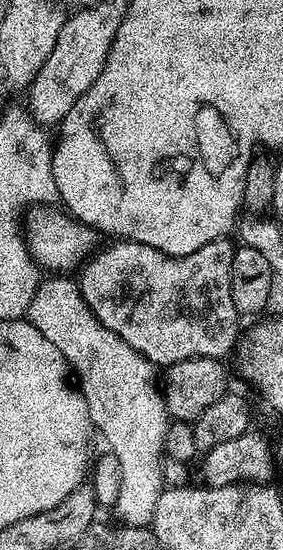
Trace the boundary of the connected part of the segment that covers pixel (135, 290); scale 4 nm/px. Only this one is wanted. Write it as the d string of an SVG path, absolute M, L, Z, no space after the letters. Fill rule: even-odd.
M228 236L220 237L207 243L207 247L182 257L172 257L143 243L114 240L105 250L94 252L81 266L81 298L103 327L115 331L123 343L131 343L131 347L135 347L135 351L139 351L139 355L147 358L154 367L164 367L192 357L228 358L228 353L230 356L234 352L239 340L239 315L235 311L235 302L231 300L231 263L235 245L229 240Z

